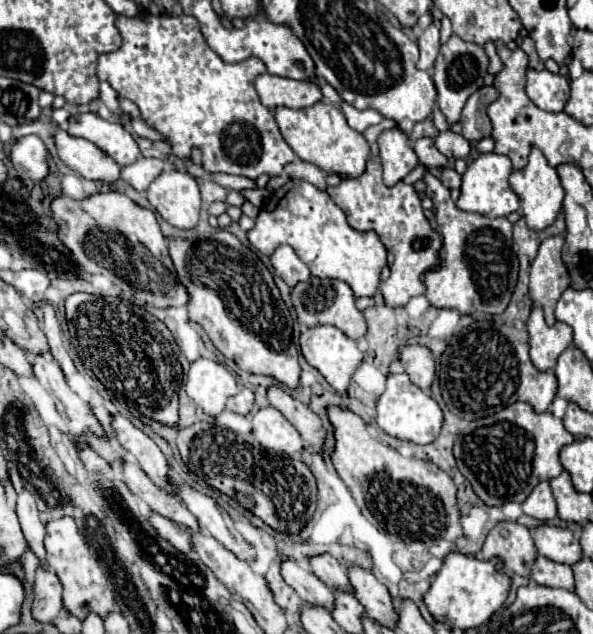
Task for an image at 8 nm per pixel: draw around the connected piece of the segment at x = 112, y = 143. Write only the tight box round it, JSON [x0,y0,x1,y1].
[68,112,140,166]

